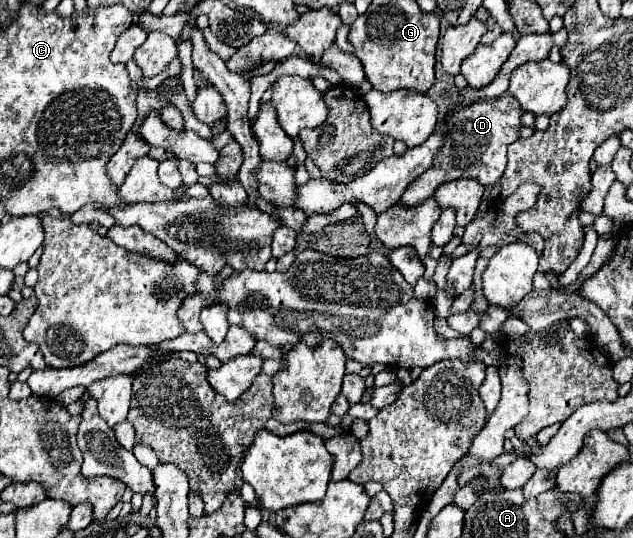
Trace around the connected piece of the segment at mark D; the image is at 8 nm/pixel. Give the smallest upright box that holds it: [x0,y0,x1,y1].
[401,95,523,207]

